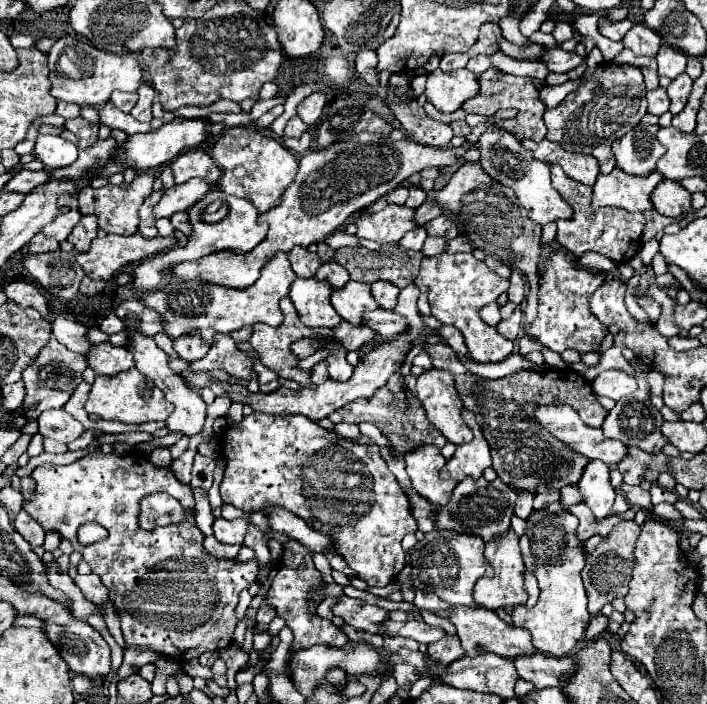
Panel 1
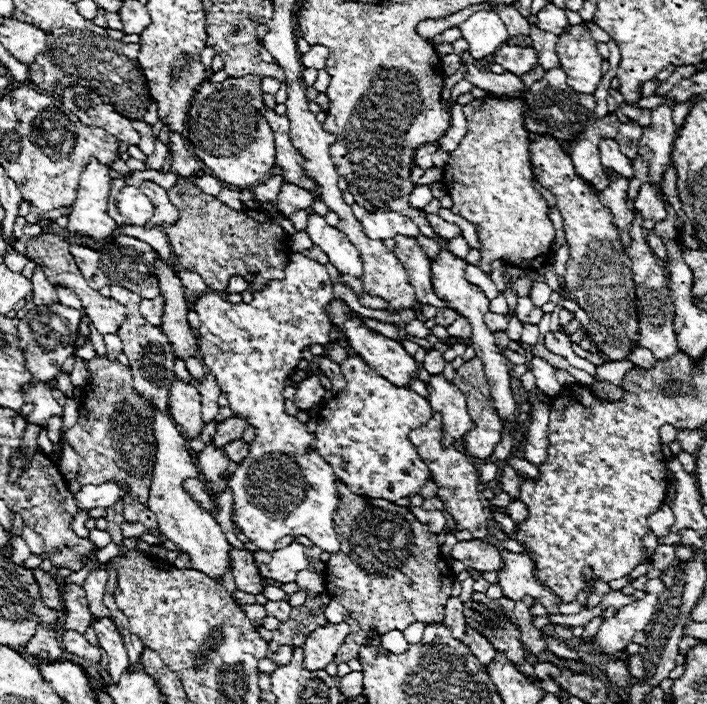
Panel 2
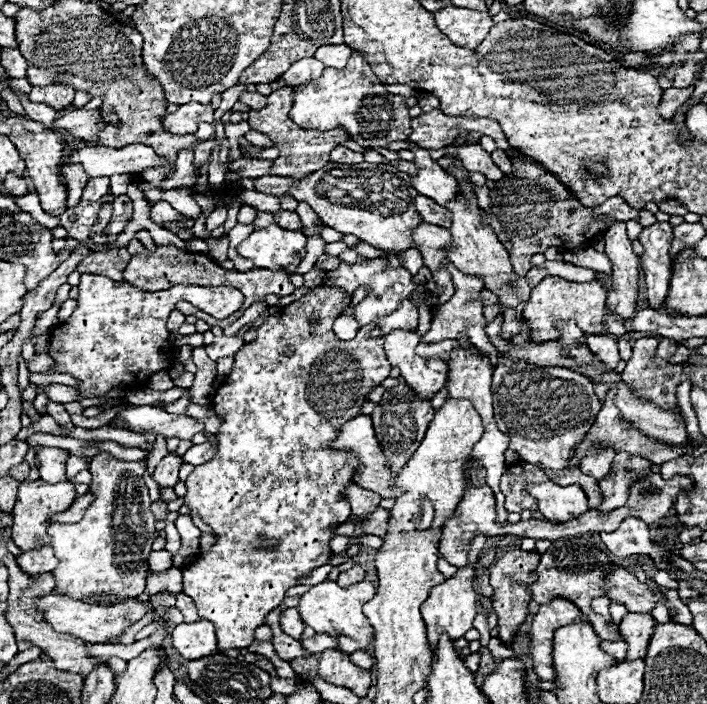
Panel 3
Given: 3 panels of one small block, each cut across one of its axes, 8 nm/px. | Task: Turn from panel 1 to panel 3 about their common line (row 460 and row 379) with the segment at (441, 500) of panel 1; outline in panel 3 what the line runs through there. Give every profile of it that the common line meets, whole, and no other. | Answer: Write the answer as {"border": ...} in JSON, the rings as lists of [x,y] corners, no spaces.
{"border":[[[392,330],[384,338],[384,350],[392,366],[400,368],[400,376],[418,394],[432,400],[446,382],[446,362],[440,358],[422,358],[416,354],[420,336],[408,330]]]}

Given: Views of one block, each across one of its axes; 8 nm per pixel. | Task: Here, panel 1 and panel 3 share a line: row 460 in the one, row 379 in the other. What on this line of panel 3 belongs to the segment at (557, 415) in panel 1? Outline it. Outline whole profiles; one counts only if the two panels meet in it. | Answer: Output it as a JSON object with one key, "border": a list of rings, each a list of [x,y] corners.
{"border":[[[610,370],[602,376],[602,384],[608,384],[610,388],[618,386],[616,406],[620,408],[620,412],[628,424],[636,426],[646,436],[650,436],[658,442],[664,442],[664,444],[684,446],[688,442],[686,422],[680,412],[662,410],[656,404],[648,404],[648,402],[642,402],[640,398],[632,396],[628,386],[620,380],[620,374],[616,374],[614,370]]]}

